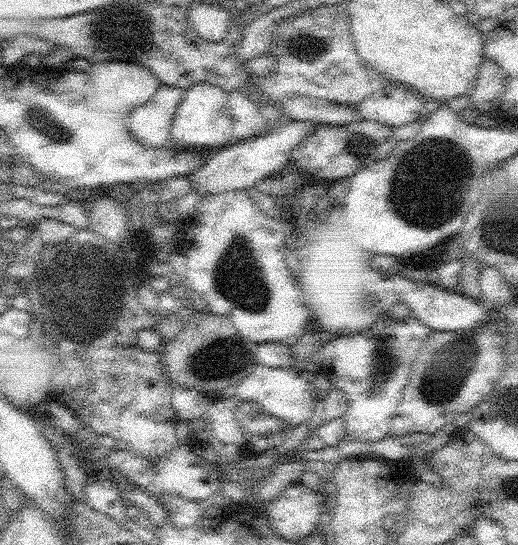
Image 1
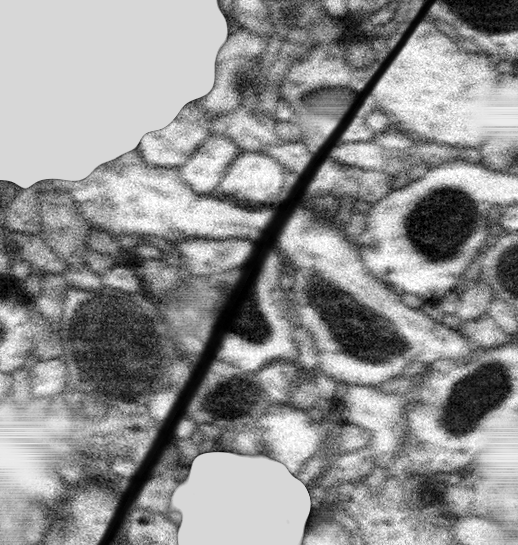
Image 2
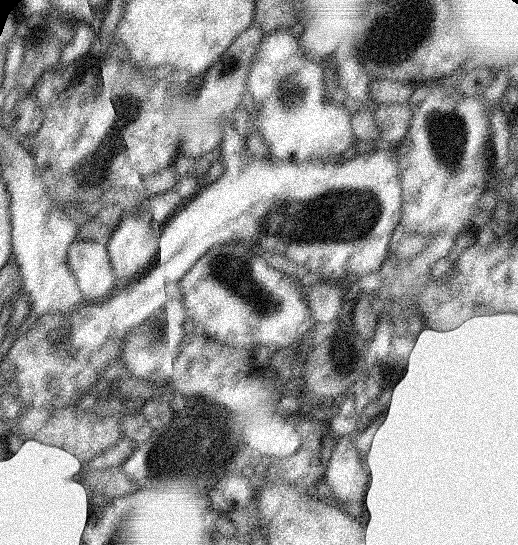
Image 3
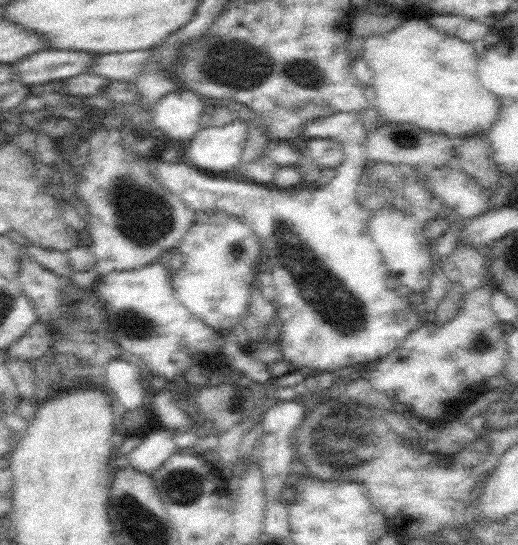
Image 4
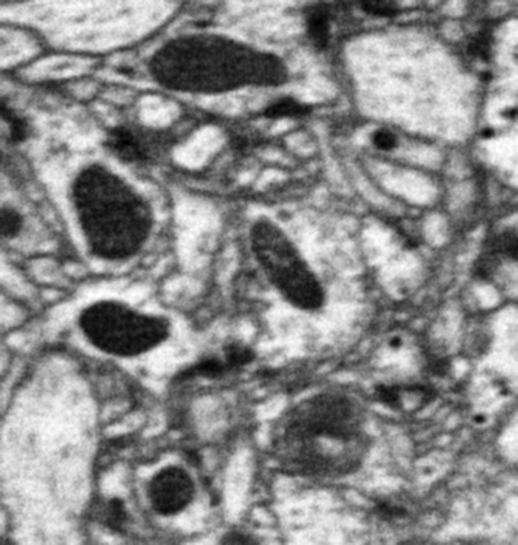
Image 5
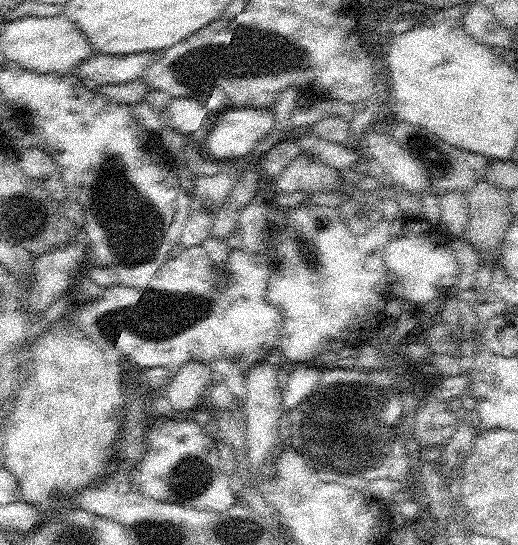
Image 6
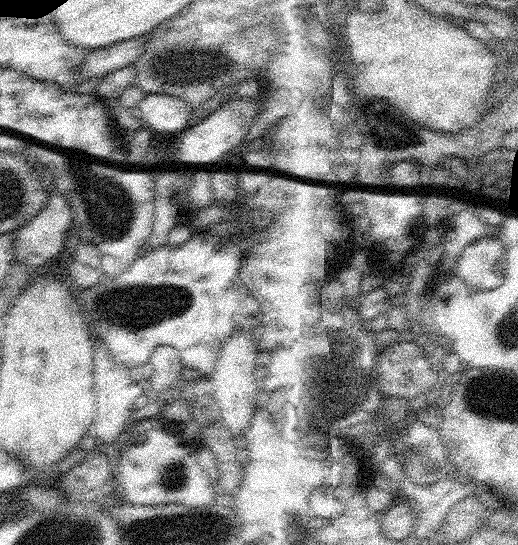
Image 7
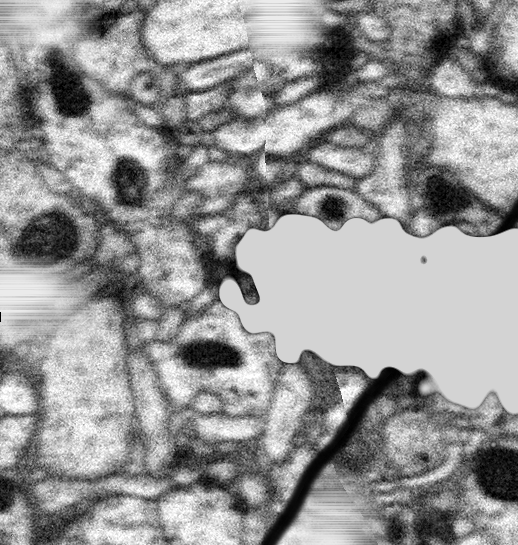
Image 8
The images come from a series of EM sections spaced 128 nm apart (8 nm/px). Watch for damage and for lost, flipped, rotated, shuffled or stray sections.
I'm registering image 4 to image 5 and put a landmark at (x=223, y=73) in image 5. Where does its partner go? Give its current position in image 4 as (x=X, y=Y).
(x=252, y=73)

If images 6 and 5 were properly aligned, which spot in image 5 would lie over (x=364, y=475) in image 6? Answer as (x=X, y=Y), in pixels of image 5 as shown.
(x=345, y=481)

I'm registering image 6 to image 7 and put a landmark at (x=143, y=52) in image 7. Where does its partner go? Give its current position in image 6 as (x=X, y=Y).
(x=184, y=54)

